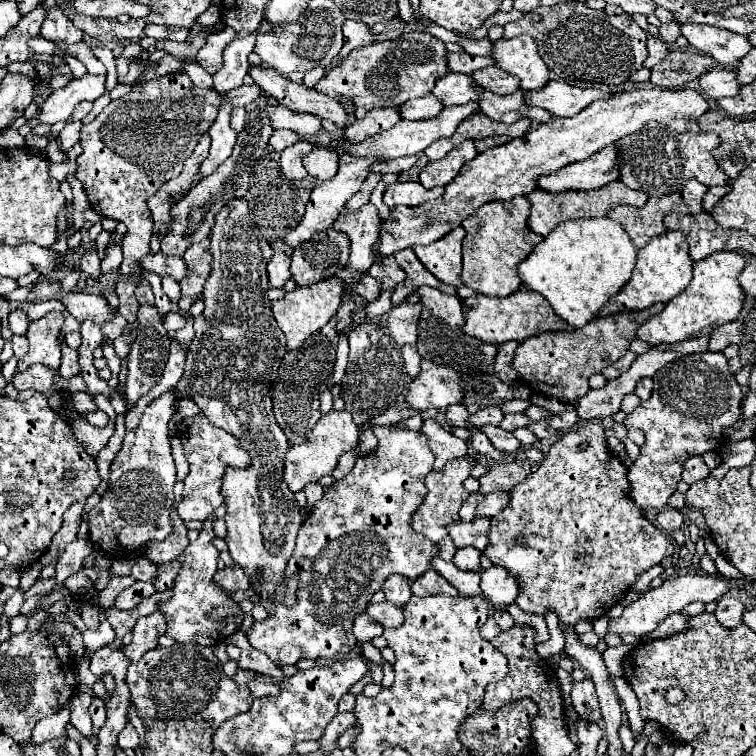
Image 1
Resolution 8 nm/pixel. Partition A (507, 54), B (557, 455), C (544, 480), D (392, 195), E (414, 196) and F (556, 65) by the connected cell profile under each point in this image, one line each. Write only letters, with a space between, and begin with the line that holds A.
A
B C
D E
F

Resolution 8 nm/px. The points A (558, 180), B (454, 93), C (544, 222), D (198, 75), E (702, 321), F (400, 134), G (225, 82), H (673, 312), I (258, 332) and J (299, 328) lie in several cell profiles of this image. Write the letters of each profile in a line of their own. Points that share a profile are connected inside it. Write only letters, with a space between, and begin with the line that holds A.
A
B
C
D
E H
F
G
I
J

